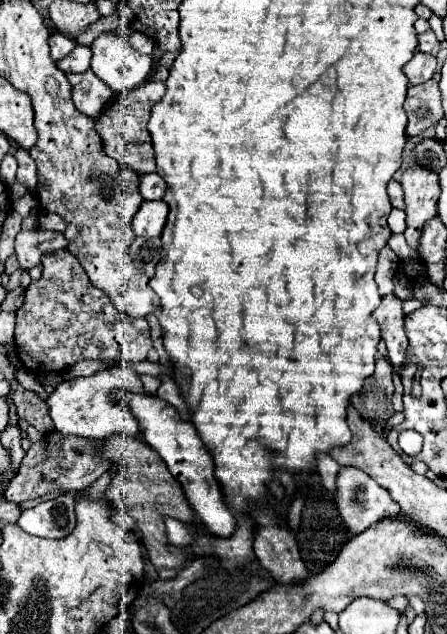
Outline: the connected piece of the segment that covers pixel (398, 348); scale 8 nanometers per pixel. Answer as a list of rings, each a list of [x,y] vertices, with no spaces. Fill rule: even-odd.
[[[396,295],[382,297],[382,303],[372,313],[372,317],[378,321],[382,329],[382,339],[386,341],[390,363],[394,365],[394,371],[398,371],[406,363],[406,347],[408,347],[408,337],[404,333],[402,301]]]

